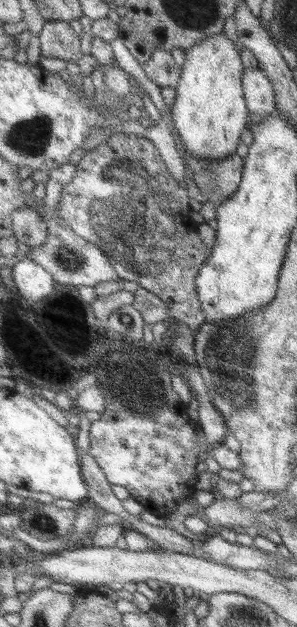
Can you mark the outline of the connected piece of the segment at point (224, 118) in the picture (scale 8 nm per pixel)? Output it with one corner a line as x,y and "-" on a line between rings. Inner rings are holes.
223,31
221,34
204,38
183,53
184,65
181,67
180,79
175,87
176,96
170,111
174,131
180,135
187,153
196,160
213,162
228,158
236,153
238,141
241,139
242,130
247,126
250,114
243,96
242,73
245,67
242,65
240,49

